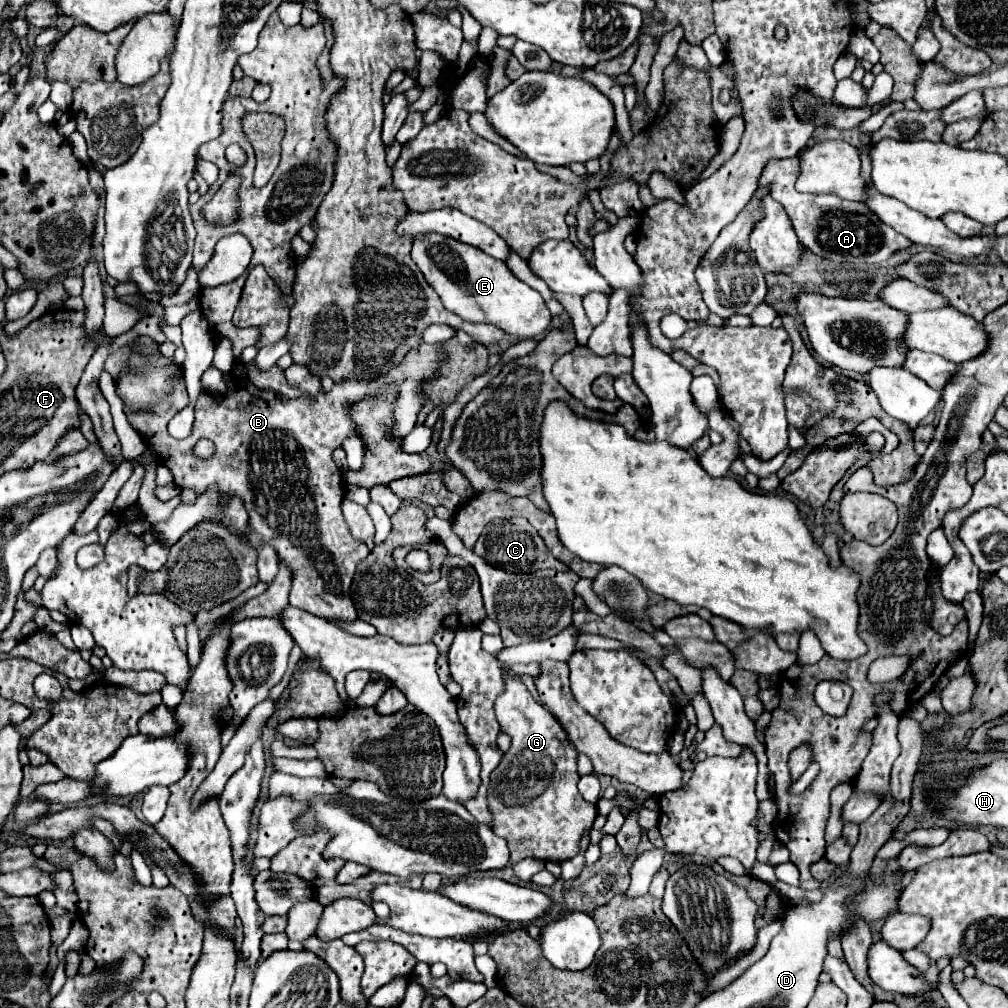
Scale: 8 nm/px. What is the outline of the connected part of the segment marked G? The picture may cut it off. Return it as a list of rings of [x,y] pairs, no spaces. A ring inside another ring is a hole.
[[[500,667],[504,677],[504,691],[494,701],[496,719],[504,733],[510,735],[512,745],[504,753],[500,765],[490,773],[490,787],[488,787],[488,809],[492,813],[492,831],[508,841],[510,849],[510,863],[518,863],[526,857],[540,859],[540,861],[556,861],[562,863],[572,859],[578,853],[578,843],[586,827],[594,823],[596,805],[588,805],[578,793],[578,771],[576,771],[576,757],[578,751],[568,741],[568,733],[564,727],[548,713],[544,705],[534,701],[530,691],[520,681],[520,675],[510,673],[508,667]]]

